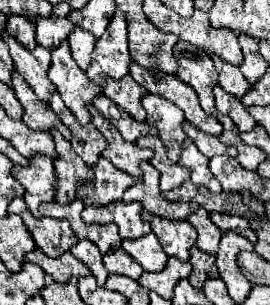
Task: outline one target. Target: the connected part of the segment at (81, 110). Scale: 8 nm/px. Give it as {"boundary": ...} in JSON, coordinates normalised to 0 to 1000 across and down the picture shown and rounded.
{"boundary":[[[237,131],[222,151],[193,157],[193,216],[178,230],[178,256],[222,302],[237,341],[259,354],[259,367],[289,387],[296,407],[333,400],[326,341],[341,341],[341,321],[378,302],[363,275],[326,262],[319,236],[289,223],[274,190],[259,184],[259,144]]]}

